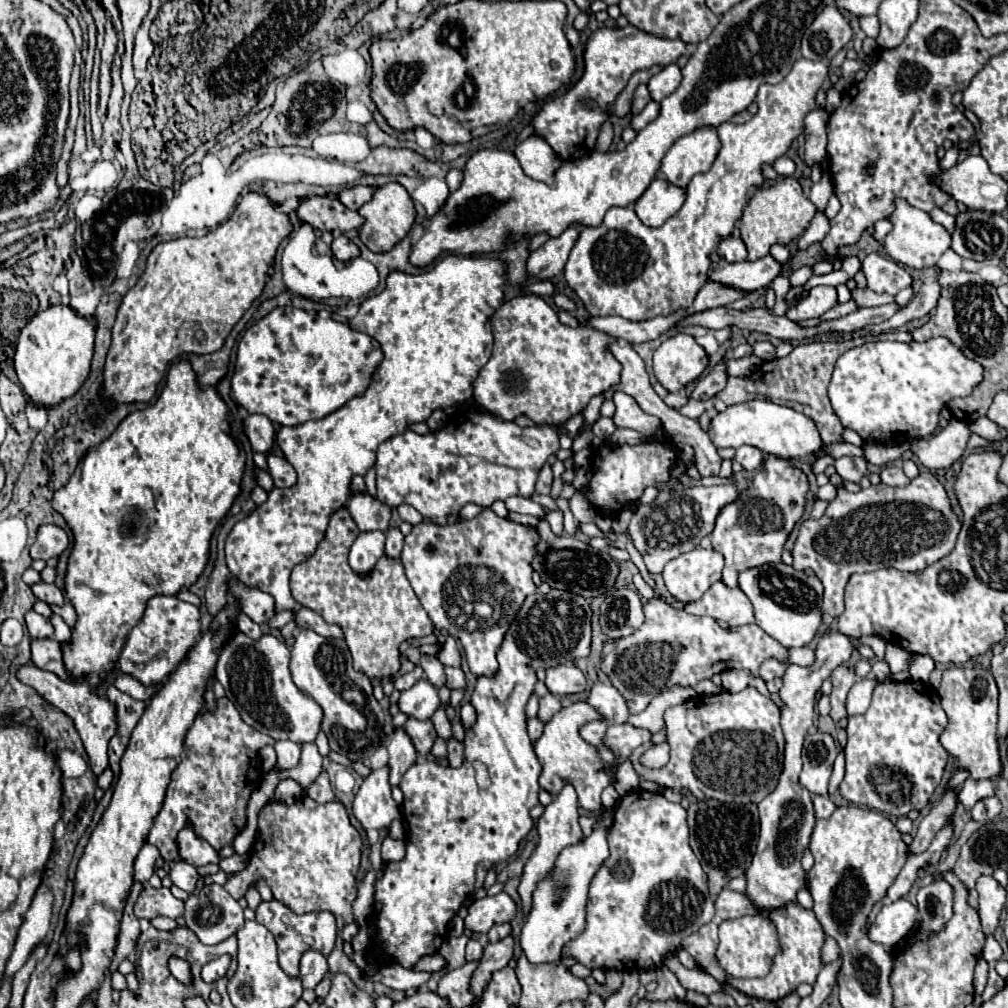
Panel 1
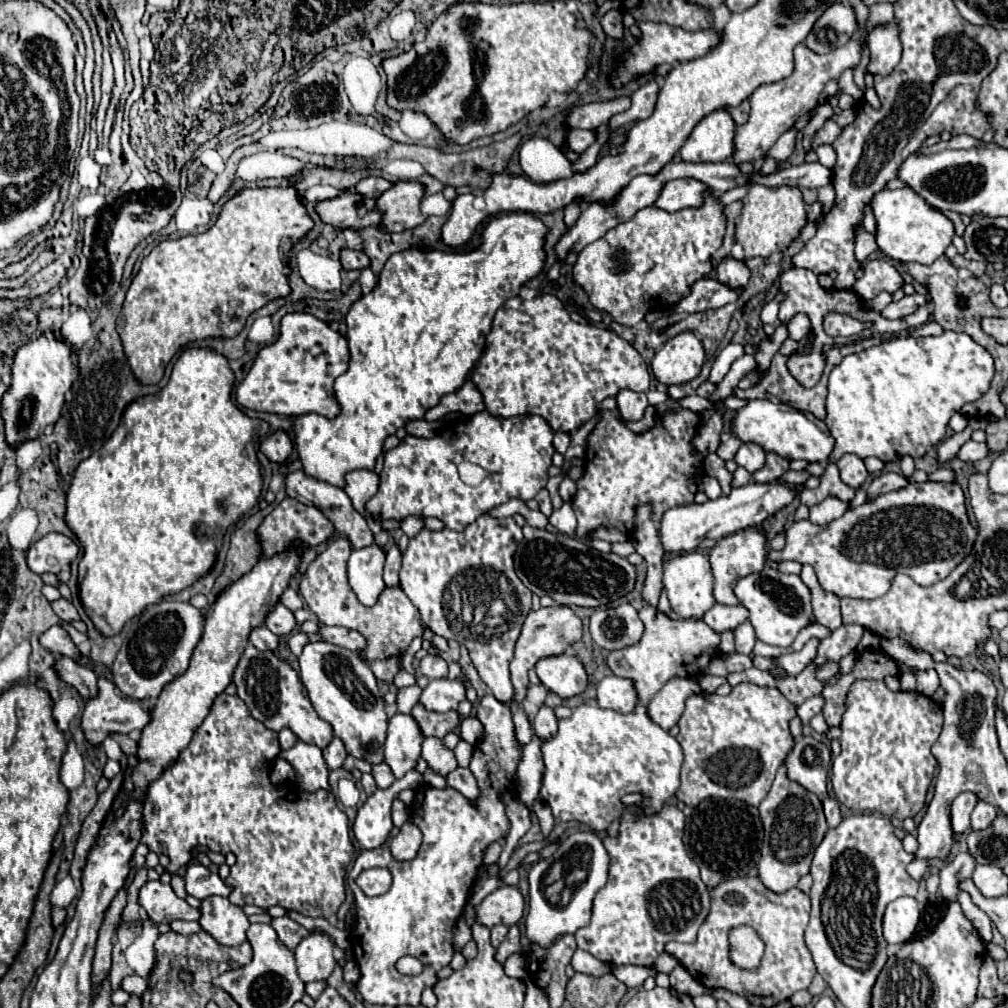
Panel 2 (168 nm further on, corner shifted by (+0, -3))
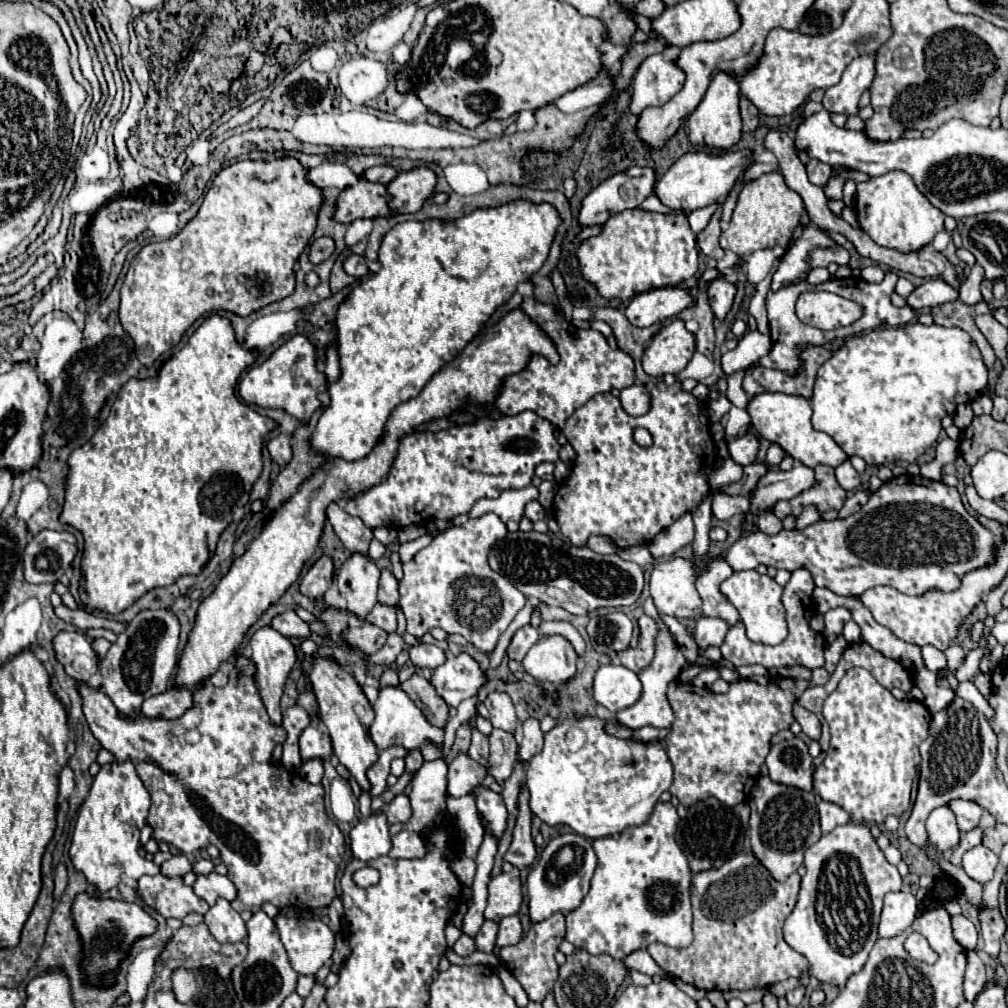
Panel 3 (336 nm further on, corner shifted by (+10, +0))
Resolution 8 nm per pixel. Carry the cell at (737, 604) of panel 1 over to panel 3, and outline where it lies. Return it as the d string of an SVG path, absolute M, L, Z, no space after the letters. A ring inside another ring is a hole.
M700 616L696 622L696 644L700 648L706 646L720 646L724 642L724 636L728 632L728 624L722 618L708 618L708 616Z

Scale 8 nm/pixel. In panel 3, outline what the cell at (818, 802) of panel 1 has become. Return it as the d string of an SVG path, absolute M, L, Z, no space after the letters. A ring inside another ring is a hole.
M818 802L818 812L820 812L820 826L822 826L822 834L828 834L830 830L834 830L840 824L850 822L850 814L844 812L840 806L832 804L832 802Z

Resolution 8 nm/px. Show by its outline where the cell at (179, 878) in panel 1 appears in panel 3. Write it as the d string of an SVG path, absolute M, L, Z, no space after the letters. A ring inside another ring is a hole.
M212 872L212 874L206 874L206 876L204 874L196 874L192 890L194 890L196 896L206 900L210 906L216 902L216 898L234 900L234 896L236 896L234 884L226 876L218 874L218 872Z

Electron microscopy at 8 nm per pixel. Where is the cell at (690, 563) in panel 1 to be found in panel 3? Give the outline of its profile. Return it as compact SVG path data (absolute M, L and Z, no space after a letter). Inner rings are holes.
M674 556L660 560L650 576L650 594L662 614L676 618L700 618L702 602L694 588L696 564Z

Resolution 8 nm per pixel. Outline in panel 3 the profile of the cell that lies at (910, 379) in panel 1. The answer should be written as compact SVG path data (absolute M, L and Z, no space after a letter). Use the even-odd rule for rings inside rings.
M910 322L898 328L878 328L866 336L850 338L830 360L826 360L814 384L812 426L832 436L848 454L860 456L866 464L884 466L890 462L914 462L928 446L938 440L944 416L954 414L958 404L972 402L988 384L988 370L976 342L960 328L922 326Z

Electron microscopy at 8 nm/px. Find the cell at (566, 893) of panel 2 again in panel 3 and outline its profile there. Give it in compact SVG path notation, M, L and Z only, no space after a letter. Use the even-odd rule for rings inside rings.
M574 832L552 838L544 846L542 854L534 862L534 866L530 868L530 874L526 878L530 920L536 924L536 922L542 922L544 918L550 918L556 912L568 914L568 912L576 910L580 906L582 898L590 890L590 880L592 880L594 868L596 868L596 854L594 854L590 840L586 840L584 836L574 834Z

